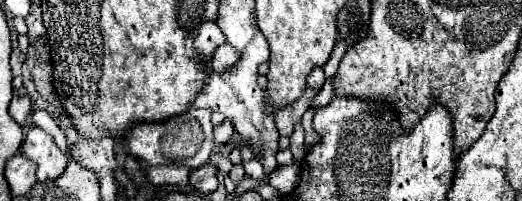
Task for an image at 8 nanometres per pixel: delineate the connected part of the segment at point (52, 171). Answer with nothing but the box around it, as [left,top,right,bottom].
[22,126,68,180]

